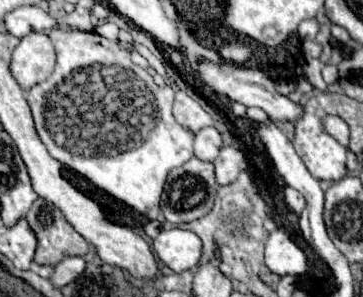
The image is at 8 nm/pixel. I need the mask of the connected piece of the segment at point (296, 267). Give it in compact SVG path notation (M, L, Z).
M277 229L269 235L265 245L265 265L271 273L283 277L293 275L301 277L307 273L307 257L305 253L291 241L291 237Z

